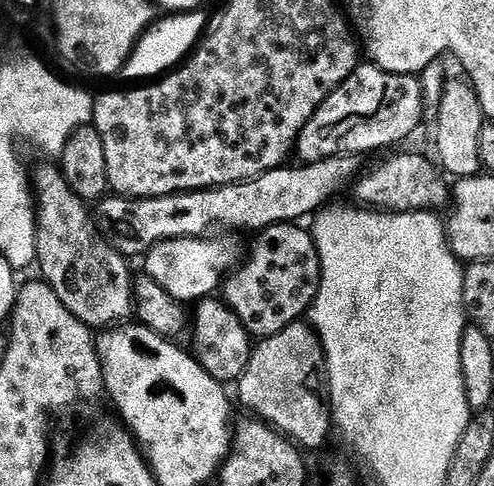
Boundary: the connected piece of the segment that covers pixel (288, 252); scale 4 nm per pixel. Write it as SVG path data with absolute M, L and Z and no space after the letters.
M297 222L288 224L273 224L264 229L256 237L257 246L250 258L249 264L245 265L239 272L234 271L224 281L223 299L234 312L240 316L245 323L250 336L264 338L274 336L283 331L288 324L298 323L313 307L313 299L321 289L321 255L317 244L313 241L312 231L308 227Z

